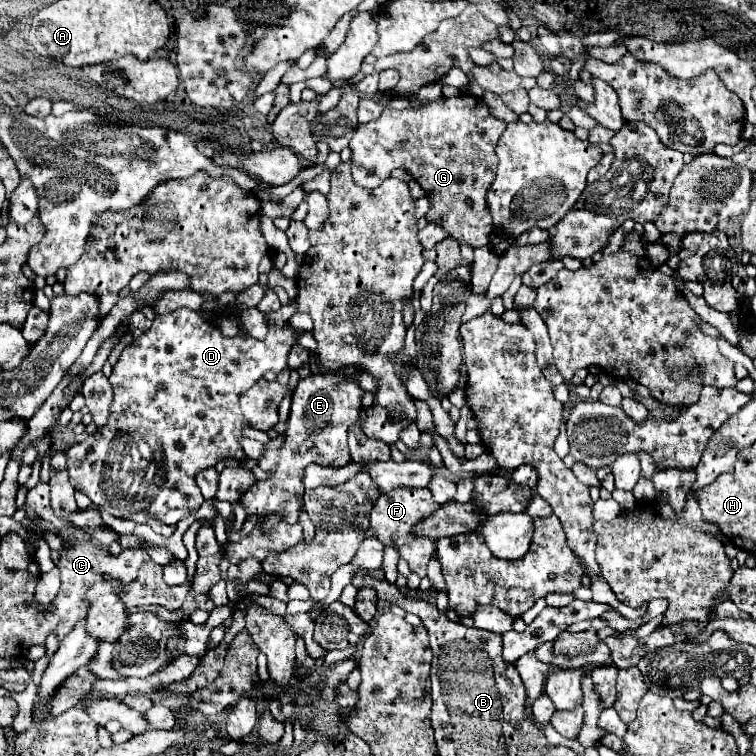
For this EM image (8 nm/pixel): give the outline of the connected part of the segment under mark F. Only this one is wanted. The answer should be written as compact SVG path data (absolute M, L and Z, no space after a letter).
M425 487L425 491L421 489L393 489L393 491L381 491L377 501L373 503L373 509L371 509L371 529L375 531L377 539L383 541L385 545L393 545L397 551L399 551L399 557L405 559L409 563L409 569L413 573L417 573L419 577L425 577L427 575L427 563L431 559L431 553L435 551L435 541L431 537L423 537L423 535L413 535L413 527L421 521L425 521L427 517L431 517L435 511L439 509L439 503L433 501L431 497L431 491Z

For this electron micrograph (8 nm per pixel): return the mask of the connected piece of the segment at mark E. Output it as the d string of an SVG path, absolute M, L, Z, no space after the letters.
M345 367L341 373L311 373L309 377L301 379L291 401L289 411L289 427L285 431L281 453L281 463L275 473L271 473L271 479L257 481L257 487L251 487L239 501L247 515L279 515L285 523L293 525L299 519L301 507L303 507L303 471L309 463L317 465L329 465L329 467L343 467L349 459L347 449L347 427L359 419L361 409L361 395L363 391L353 379L347 379L345 375L357 375L359 371L355 367Z

